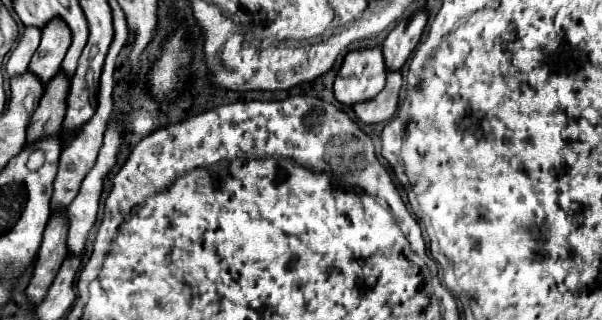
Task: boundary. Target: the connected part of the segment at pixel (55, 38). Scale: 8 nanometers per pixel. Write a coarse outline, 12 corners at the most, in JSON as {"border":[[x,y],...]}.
{"border":[[61,20],[41,30],[29,70],[43,86],[61,72],[71,30]]}

